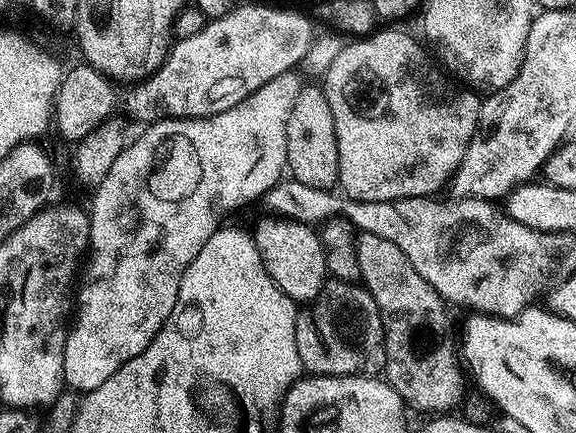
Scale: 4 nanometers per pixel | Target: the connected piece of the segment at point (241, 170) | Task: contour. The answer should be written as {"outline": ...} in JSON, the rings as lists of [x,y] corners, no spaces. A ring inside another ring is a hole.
{"outline":[[[291,71],[284,75],[276,75],[276,79],[268,79],[264,87],[257,89],[248,99],[244,99],[236,107],[217,113],[212,117],[170,117],[167,121],[155,121],[147,124],[146,129],[134,142],[132,140],[120,151],[116,161],[113,163],[104,181],[96,186],[93,192],[94,202],[88,206],[90,219],[90,248],[88,260],[84,265],[84,272],[80,277],[80,284],[76,289],[76,312],[72,317],[72,324],[66,334],[66,346],[64,347],[64,367],[62,368],[62,379],[67,386],[81,391],[89,391],[100,387],[106,379],[112,379],[124,363],[136,359],[152,343],[152,339],[164,327],[168,315],[172,315],[172,307],[176,307],[176,299],[180,295],[180,279],[184,279],[184,271],[188,271],[188,263],[200,255],[200,247],[212,239],[212,235],[219,229],[222,216],[230,213],[233,209],[242,209],[250,205],[254,200],[265,198],[266,192],[283,180],[287,172],[286,163],[286,128],[288,127],[288,115],[292,115],[292,107],[296,104],[296,95],[300,95],[304,84],[301,72]]]}

